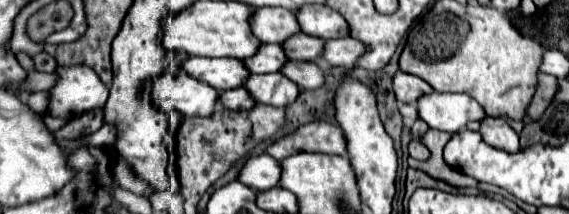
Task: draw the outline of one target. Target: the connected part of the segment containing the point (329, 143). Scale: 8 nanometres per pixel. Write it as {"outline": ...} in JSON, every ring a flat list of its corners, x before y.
{"outline":[[309,122,299,126,289,136,283,136,275,144,271,144,267,152,277,160,283,160,299,152,323,152,345,156,347,144,339,126,329,122]]}

